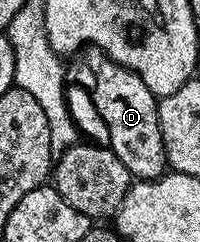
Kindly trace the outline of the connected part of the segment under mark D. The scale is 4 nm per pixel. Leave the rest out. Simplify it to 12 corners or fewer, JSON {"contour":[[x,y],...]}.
{"contour":[[87,48],[74,81],[131,178],[167,172],[159,98]]}

